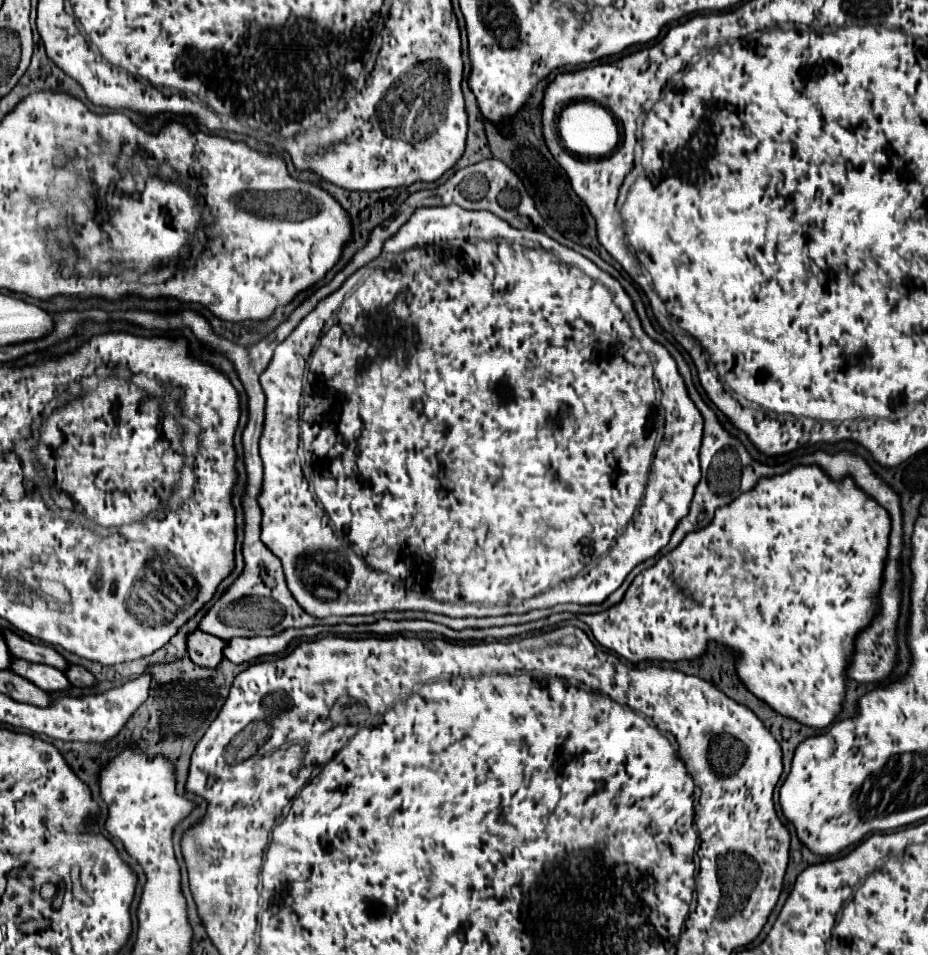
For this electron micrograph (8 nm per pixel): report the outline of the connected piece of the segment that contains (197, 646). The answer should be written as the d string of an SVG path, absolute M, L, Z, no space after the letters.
M200 630L190 632L186 638L186 648L188 648L190 660L194 664L206 666L206 668L216 668L220 664L224 646L226 646L226 640L204 634Z

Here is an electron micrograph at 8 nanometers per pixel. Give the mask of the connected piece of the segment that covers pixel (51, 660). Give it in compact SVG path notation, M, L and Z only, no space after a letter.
M2 630L2 636L4 636L12 656L18 656L18 658L28 660L28 662L42 662L42 664L54 666L58 670L68 668L68 662L54 648L48 648L42 644L32 644L32 642L24 640L22 636L14 634L12 630Z

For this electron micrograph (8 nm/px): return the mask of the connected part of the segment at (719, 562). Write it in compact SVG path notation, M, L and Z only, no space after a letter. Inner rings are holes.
M796 466L790 472L776 476L776 478L762 478L758 486L746 494L740 494L738 500L732 504L720 508L714 516L714 520L694 532L688 534L678 548L662 556L656 566L644 570L642 574L636 576L636 580L630 584L626 590L622 602L616 606L600 612L600 614L578 614L582 622L586 622L596 636L599 644L604 648L620 654L628 662L642 662L642 660L666 660L666 662L678 662L678 660L692 660L698 658L704 650L708 640L716 640L726 646L734 646L734 650L740 652L738 660L738 676L746 684L746 688L764 700L768 706L772 706L776 712L790 716L806 726L814 728L826 728L832 724L834 716L840 712L840 704L844 700L844 668L848 664L850 652L854 648L854 638L856 634L872 620L874 612L878 612L879 598L876 598L876 590L880 590L882 584L882 570L884 570L884 558L886 558L886 548L888 548L888 534L890 534L890 518L884 508L880 508L872 498L868 498L864 492L860 492L850 480L842 482L832 482L828 476L818 468L818 466Z

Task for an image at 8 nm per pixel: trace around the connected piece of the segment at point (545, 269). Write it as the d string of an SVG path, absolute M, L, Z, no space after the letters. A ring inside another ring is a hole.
M452 204L452 206L436 206L436 208L418 208L418 210L416 210L416 212L414 212L414 214L412 214L412 218L410 218L410 220L408 220L408 222L406 222L406 224L404 224L404 226L402 226L402 228L400 228L400 230L398 230L398 234L396 234L396 236L392 236L392 238L390 238L390 240L388 240L388 242L386 242L386 244L384 244L384 250L382 250L382 254L380 254L380 256L378 256L378 258L376 258L376 260L374 260L374 262L370 262L370 264L368 264L368 266L366 266L366 268L362 268L362 270L358 270L358 272L356 272L356 274L354 274L354 276L350 276L350 278L348 278L348 282L346 282L346 284L344 284L344 286L342 286L342 288L339 288L339 289L338 289L338 290L336 290L336 292L333 292L333 293L332 293L332 294L330 294L330 296L327 296L327 297L326 297L326 298L325 298L325 299L324 299L324 300L321 300L321 301L320 301L320 304L318 304L318 306L316 306L316 310L312 310L312 312L310 312L310 314L308 314L308 316L306 316L306 318L304 318L304 320L302 320L302 322L300 322L300 324L298 324L298 326L296 326L296 330L294 330L294 332L292 332L292 334L290 334L290 336L288 336L288 338L286 338L286 340L284 340L284 342L282 342L282 344L278 344L278 346L276 346L276 350L274 350L274 356L272 356L272 360L270 360L270 364L268 364L268 368L266 368L266 370L264 370L264 372L262 372L262 376L260 376L260 382L262 382L262 390L264 390L264 394L266 394L266 410L264 410L264 428L262 428L262 436L260 436L260 458L262 458L262 466L264 466L264 482L262 482L262 490L260 490L260 496L258 496L258 506L260 506L260 510L262 510L262 532L260 532L260 540L262 540L262 542L264 542L264 544L266 544L266 546L268 546L268 550L272 550L272 554L274 554L274 556L276 556L276 558L280 558L280 562L282 562L282 566L284 566L284 576L286 576L286 584L288 584L288 590L290 590L290 592L292 592L292 596L294 596L294 598L296 598L296 602L298 602L298 604L300 604L300 608L304 608L304 612L308 612L308 614L312 614L312 616L316 616L316 618L328 618L328 616L350 616L350 615L370 615L370 614L376 614L376 612L388 612L388 610L424 610L424 612L436 612L436 614L444 614L444 616L452 616L452 618L464 618L464 616L502 616L502 614L524 614L524 612L530 612L530 610L536 610L536 608L550 608L550 606L556 606L556 604L566 604L566 602L576 602L576 604L600 604L600 602L602 602L602 600L606 600L606 598L608 598L608 596L610 596L610 594L612 594L612 592L614 592L614 590L618 590L618 588L620 588L620 584L622 584L622 582L624 582L624 578L626 578L626 576L628 576L628 574L630 574L630 570L632 570L632 568L634 568L634 566L636 566L636 564L640 564L640 562L644 562L644 560L648 560L648 558L652 558L652 556L654 556L654 554L656 554L656 552L658 552L658 550L662 550L662 548L664 548L664 546L666 546L666 544L668 544L668 540L670 540L670 536L672 536L672 532L674 532L674 528L676 528L676 524L678 524L678 522L680 522L680 520L682 520L682 518L684 518L684 516L686 516L686 514L688 514L688 508L690 508L690 502L692 502L692 496L694 496L694 488L696 488L696 484L698 484L698 480L700 480L700 472L698 472L698 450L700 450L700 440L702 440L702 418L700 418L700 412L698 412L698 410L696 410L696 406L694 406L694 402L692 402L692 400L690 400L690 396L688 396L688 392L686 392L686 386L684 386L684 380L682 380L682 376L680 376L680 374L678 374L678 368L676 368L676 362L674 362L674 360L672 360L672 356L670 356L670 354L668 354L668 352L662 352L662 350L660 350L660 344L654 344L654 340L650 340L650 338L648 338L648 336L646 336L646 334L644 334L644 330L642 330L642 326L640 326L640 322L638 322L638 318L636 318L636 312L634 312L634 310L632 310L632 308L630 308L630 298L628 298L628 294L626 294L626 292L624 292L624 290L622 290L622 286L620 286L620 282L618 282L618 280L616 280L616 278L612 278L612 276L610 276L610 274L606 274L606 272L604 272L604 270L600 270L600 268L598 268L598 266L596 266L596 264L594 264L594 262L592 262L592 261L590 261L590 260L589 260L589 259L588 259L588 258L586 258L586 257L585 257L585 256L583 256L583 255L582 255L582 254L578 254L578 252L574 252L574 250L568 250L568 248L566 248L566 246L562 246L562 244L558 244L558 242L554 242L554 240L550 240L550 238L546 238L546 234L544 234L544 232L536 232L536 230L516 230L516 228L512 228L512 226L510 226L510 224L508 224L508 222L504 222L504 220L500 220L500 218L498 218L498 216L494 216L494 214L492 214L492 212L482 212L482 210L480 210L480 212L472 212L472 210L464 210L464 208L460 208L460 206L456 206L456 204ZM362 282L366 282L366 294L362 294L362 292L354 292L354 298L350 298L350 300L348 300L348 298L346 298L346 300L344 300L344 297L345 297L345 296L346 296L346 292L352 292L352 288L358 288L358 286L362 286ZM314 346L316 346L316 352L314 352L314 360L312 360L312 364L310 364L310 374L308 374L308 378L306 378L306 384L304 384L304 388L303 388L303 384L302 384L302 379L303 379L303 377L304 377L304 373L305 373L305 368L306 368L306 364L307 364L307 362L308 362L308 356L310 356L310 354L312 354L312 348L314 348ZM654 384L659 384L659 393L660 393L660 394L659 394L659 399L660 399L660 406L661 406L661 407L663 407L663 408L664 408L664 410L665 410L665 415L664 415L664 440L658 440L658 428L656 428L656 430L654 430L654 424L656 424L656 422L654 422L654 416L656 416L656 412L654 412L654 410L656 410L656 404L654 404L654 402L656 402L656 392L654 392ZM298 420L300 420L300 428L302 428L302 442L304 442L304 452L308 452L308 454L310 454L310 456L312 456L312 480L310 480L310 482L306 482L306 478L304 478L304 474L302 474L302 472L300 472L300 458L298 458L298 455L297 455L297 449L298 449L298 445L299 445L299 441L300 441L300 428L298 428Z

